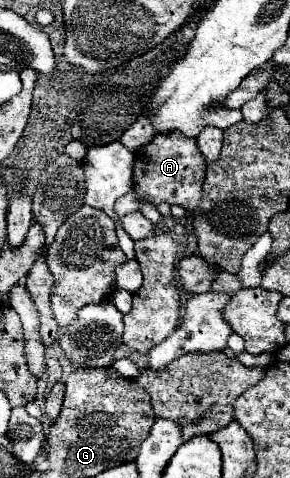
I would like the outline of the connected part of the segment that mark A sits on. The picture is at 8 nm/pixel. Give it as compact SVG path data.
M180 131L160 133L148 145L136 151L132 187L126 195L122 195L114 203L114 211L118 217L124 217L128 213L140 211L142 203L160 205L162 201L166 201L168 205L182 205L188 211L192 211L196 209L196 203L202 197L204 175L206 175L206 159L202 157L192 137L186 137Z

